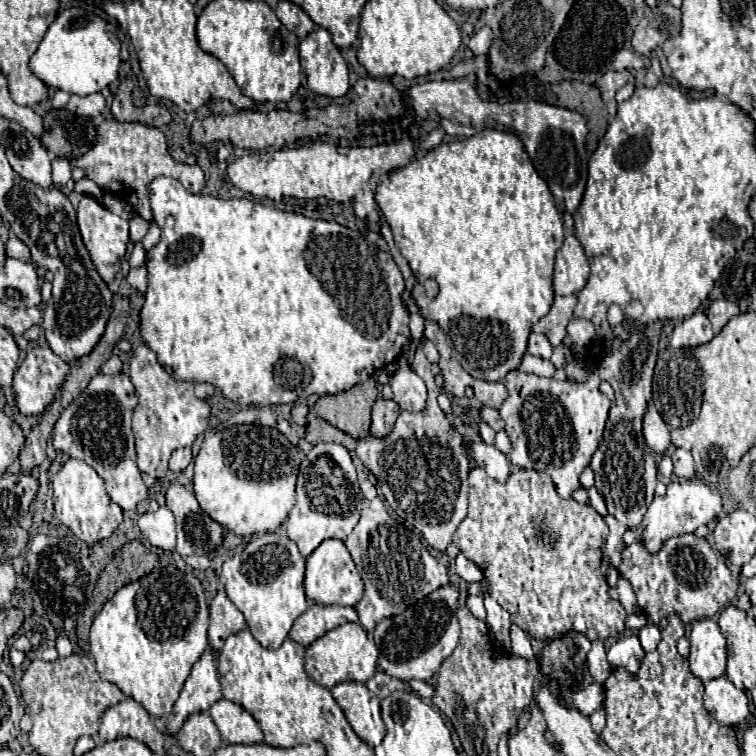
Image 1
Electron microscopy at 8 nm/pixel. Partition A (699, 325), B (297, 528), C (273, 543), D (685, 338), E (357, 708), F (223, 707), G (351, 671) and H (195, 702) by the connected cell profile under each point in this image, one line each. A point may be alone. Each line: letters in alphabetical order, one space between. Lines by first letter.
A D
B
C
E
F
G
H

